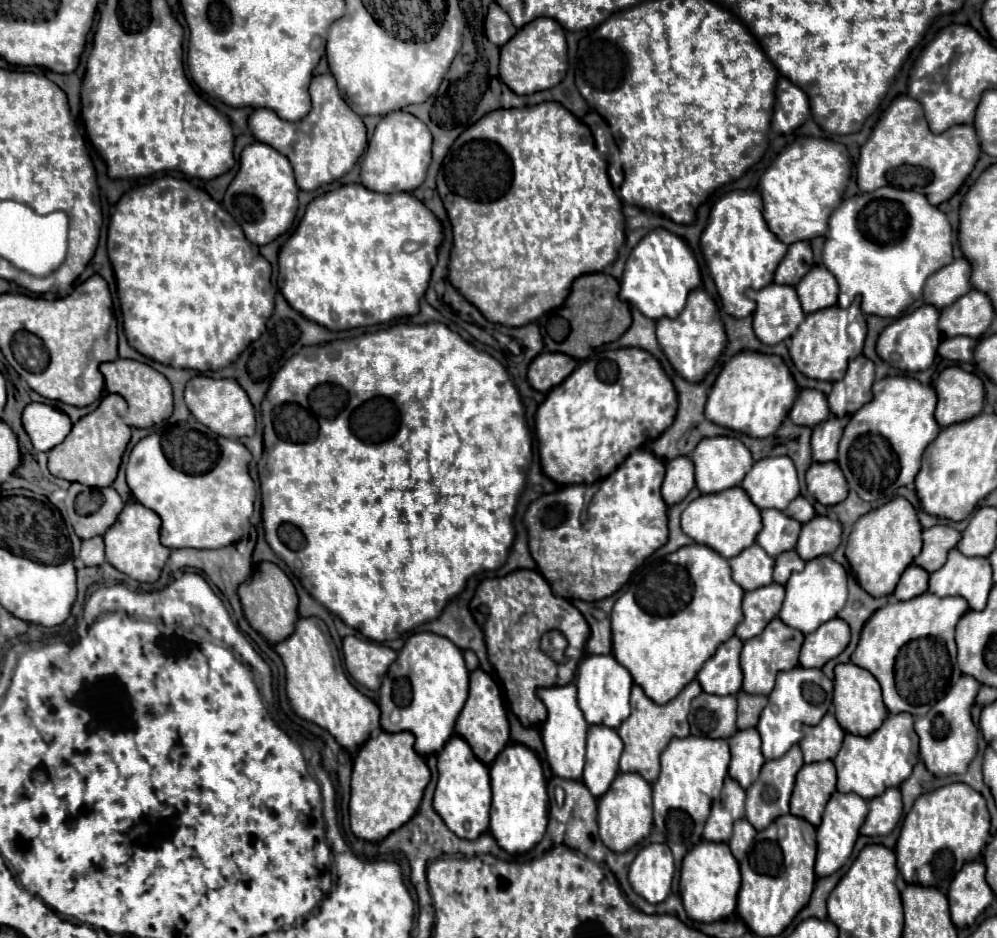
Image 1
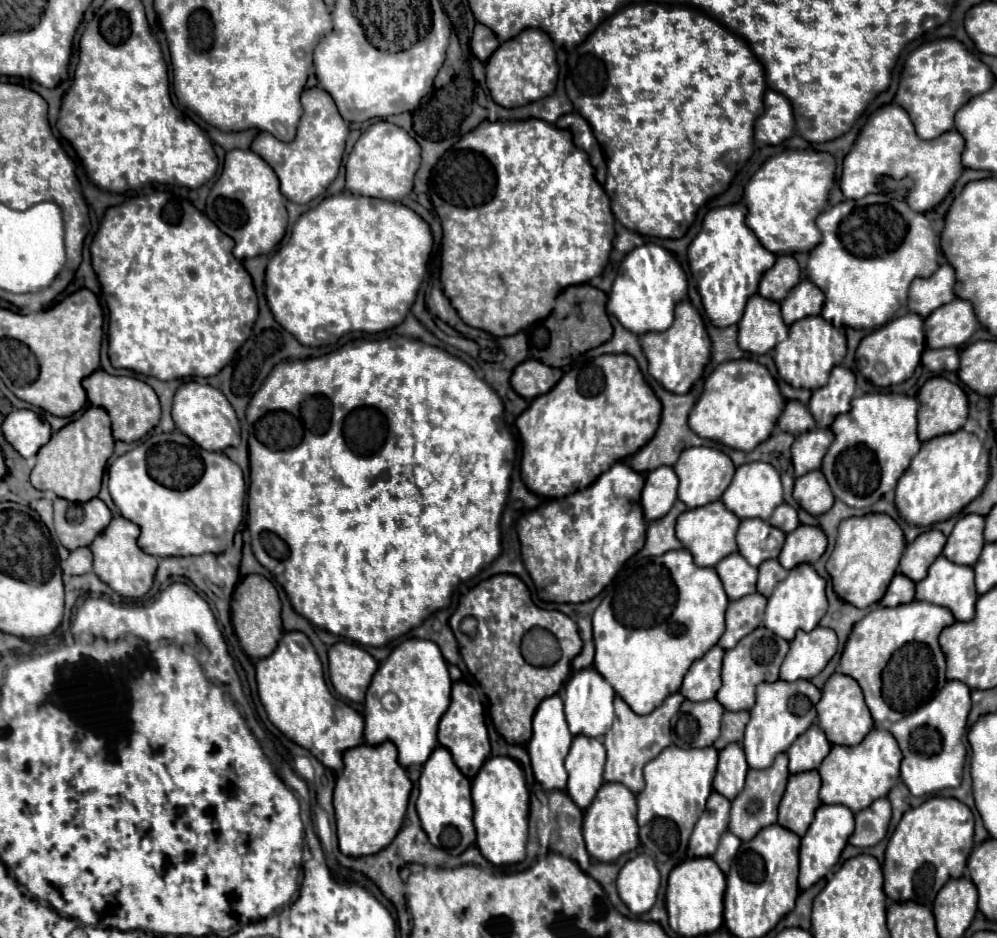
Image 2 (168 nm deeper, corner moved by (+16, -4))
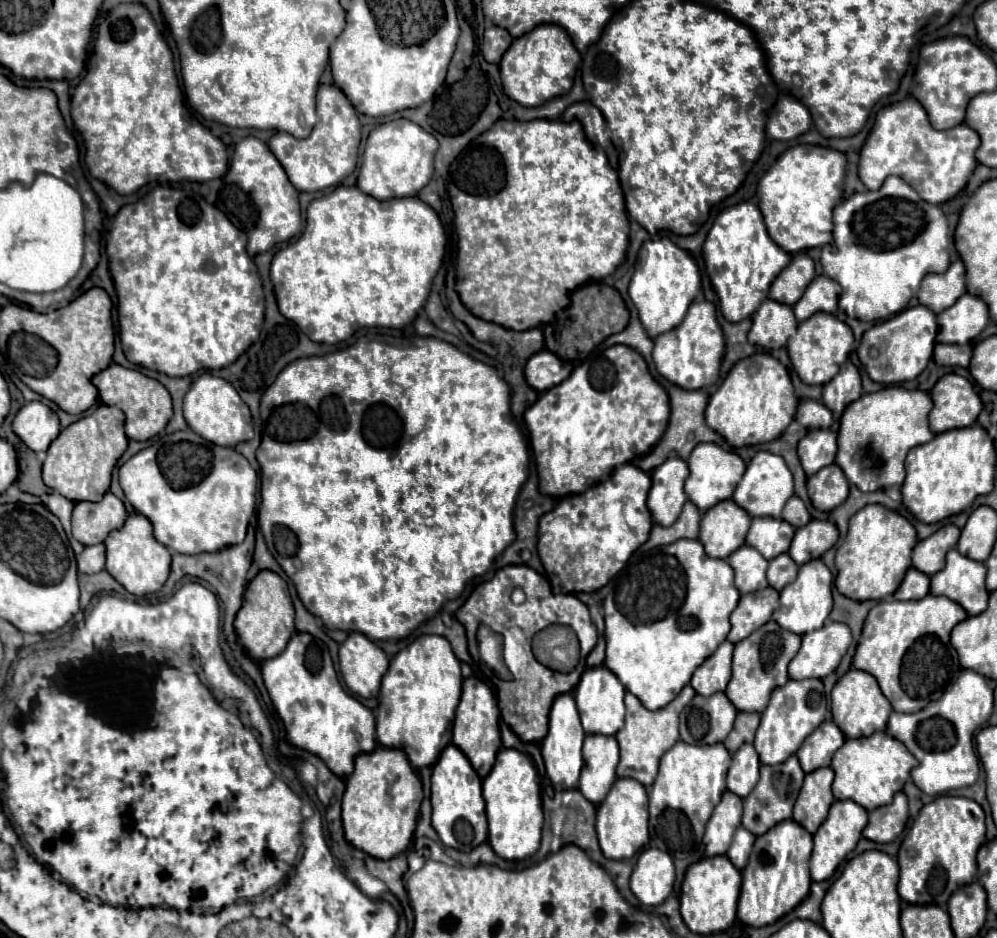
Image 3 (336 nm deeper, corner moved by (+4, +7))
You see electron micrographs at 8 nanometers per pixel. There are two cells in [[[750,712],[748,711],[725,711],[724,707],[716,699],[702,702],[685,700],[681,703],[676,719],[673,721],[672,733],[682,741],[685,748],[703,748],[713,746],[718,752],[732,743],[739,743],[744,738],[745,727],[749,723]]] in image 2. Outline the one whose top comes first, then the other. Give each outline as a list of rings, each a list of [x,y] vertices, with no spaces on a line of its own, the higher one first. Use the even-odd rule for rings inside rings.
[[[716,699],[702,702],[685,700],[673,721],[672,733],[685,748],[713,746],[720,736],[724,712],[724,707]]]
[[[725,711],[721,719],[720,736],[713,744],[714,749],[720,752],[729,744],[741,744],[745,735],[745,727],[749,723],[749,720],[750,712],[748,711]]]

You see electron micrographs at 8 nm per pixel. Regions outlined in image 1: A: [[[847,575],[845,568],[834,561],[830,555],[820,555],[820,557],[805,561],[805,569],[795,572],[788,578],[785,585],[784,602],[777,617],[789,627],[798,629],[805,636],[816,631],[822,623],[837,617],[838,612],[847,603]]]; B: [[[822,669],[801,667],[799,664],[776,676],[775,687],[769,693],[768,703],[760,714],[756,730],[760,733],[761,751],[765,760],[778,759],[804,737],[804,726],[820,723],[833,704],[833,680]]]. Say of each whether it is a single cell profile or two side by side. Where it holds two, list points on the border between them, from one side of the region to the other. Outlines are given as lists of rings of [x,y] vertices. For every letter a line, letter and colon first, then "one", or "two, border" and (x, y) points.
A: one
B: one

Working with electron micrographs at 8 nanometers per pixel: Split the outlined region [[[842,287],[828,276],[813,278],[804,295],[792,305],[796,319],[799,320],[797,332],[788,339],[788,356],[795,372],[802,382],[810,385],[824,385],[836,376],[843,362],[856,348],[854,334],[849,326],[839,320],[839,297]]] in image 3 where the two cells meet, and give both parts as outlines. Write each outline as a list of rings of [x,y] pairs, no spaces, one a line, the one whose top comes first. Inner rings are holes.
[[[815,275],[805,289],[804,295],[792,305],[792,311],[799,321],[807,320],[815,312],[838,314],[841,293],[842,287],[832,278]]]
[[[815,312],[807,320],[799,321],[797,332],[788,339],[788,356],[795,372],[802,382],[810,385],[824,385],[836,376],[843,362],[856,348],[854,334],[849,326],[839,320],[838,314]]]

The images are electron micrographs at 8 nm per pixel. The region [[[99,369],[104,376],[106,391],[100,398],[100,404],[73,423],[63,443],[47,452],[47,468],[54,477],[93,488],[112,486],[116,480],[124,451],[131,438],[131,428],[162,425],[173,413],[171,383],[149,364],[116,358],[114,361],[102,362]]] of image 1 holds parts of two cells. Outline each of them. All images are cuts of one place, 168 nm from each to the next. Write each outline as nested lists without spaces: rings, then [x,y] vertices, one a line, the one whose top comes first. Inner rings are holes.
[[[124,358],[102,362],[99,369],[104,376],[106,393],[122,395],[127,401],[124,418],[129,427],[152,428],[156,425],[162,425],[168,417],[171,417],[171,413],[173,413],[172,386],[169,379],[157,369],[150,367],[147,363]]]
[[[104,393],[100,404],[93,411],[73,423],[72,429],[63,443],[53,447],[48,453],[48,471],[54,476],[70,482],[78,482],[93,488],[112,486],[126,446],[129,444],[131,427],[126,424],[127,401],[122,395]]]

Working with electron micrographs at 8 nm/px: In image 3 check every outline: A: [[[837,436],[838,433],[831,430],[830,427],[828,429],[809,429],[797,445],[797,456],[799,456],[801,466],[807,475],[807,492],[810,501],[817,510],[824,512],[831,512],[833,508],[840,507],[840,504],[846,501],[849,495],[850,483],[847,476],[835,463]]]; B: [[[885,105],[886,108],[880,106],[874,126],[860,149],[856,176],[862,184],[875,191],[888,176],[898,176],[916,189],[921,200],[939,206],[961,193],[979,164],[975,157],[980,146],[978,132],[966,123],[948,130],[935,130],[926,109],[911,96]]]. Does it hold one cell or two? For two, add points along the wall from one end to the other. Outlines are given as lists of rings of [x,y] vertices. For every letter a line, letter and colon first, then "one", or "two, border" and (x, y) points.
A: two, border (834, 463), (824, 465), (807, 477)
B: one

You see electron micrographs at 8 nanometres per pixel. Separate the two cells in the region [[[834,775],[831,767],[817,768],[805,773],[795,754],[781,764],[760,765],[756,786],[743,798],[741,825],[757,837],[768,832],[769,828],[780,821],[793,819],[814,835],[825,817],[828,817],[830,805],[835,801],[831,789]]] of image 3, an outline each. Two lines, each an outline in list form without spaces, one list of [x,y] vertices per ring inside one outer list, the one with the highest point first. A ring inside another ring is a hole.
[[[795,754],[790,755],[781,764],[760,765],[756,786],[748,796],[743,798],[741,825],[757,837],[768,832],[769,828],[780,821],[793,819],[794,803],[796,803],[804,778],[805,772],[800,767],[800,761]]]
[[[831,767],[817,768],[813,772],[805,773],[794,803],[793,820],[813,835],[825,817],[828,817],[830,805],[835,801],[831,789],[834,775]]]

